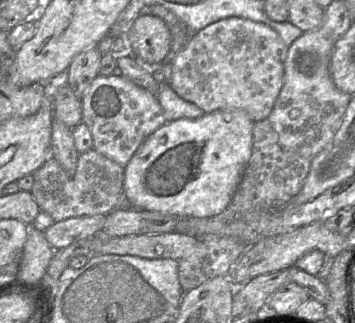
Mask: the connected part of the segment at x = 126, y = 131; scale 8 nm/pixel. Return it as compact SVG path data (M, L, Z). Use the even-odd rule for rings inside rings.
M98 74L82 97L82 122L92 134L93 149L125 168L146 138L166 120L158 99L149 91L124 76Z

